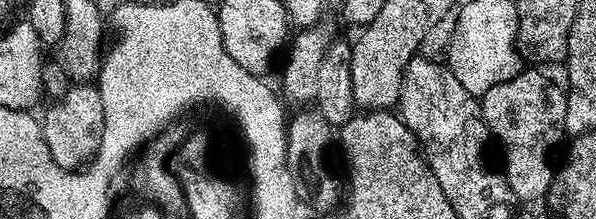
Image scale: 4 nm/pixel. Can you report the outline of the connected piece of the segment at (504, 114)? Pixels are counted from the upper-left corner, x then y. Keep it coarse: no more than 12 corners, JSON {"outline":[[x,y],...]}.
{"outline":[[540,70],[490,86],[478,112],[504,147],[502,179],[543,201],[566,92]]}

